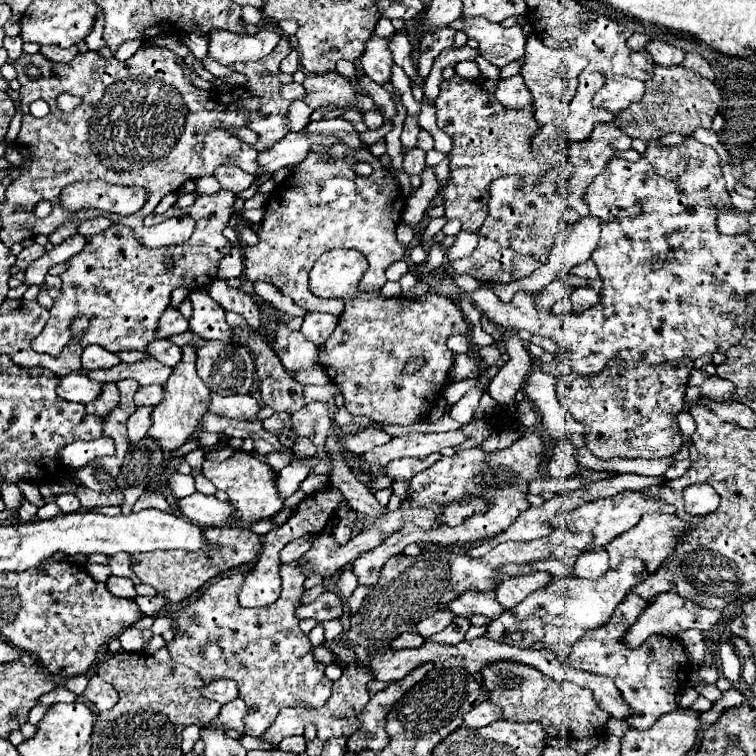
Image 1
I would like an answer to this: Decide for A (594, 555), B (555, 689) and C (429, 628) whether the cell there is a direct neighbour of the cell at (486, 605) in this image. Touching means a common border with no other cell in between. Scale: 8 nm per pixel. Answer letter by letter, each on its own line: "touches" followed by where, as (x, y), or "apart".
A: apart
B: apart
C: touches (450, 611)

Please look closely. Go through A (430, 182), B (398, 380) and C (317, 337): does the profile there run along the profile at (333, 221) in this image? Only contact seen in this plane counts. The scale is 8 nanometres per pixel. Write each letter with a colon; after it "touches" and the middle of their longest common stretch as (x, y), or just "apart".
A: touches (403, 209)
B: touches (370, 291)
C: touches (324, 312)

